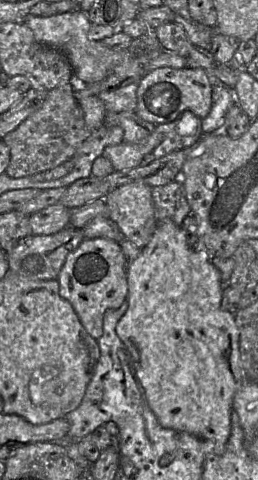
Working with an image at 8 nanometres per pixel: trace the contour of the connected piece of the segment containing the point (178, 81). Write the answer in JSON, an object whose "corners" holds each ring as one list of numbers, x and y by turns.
{"corners":[[158,68,147,72,139,82,135,112,143,120,155,125,175,121,185,111,203,119,212,107,213,88,213,79,202,68]]}

